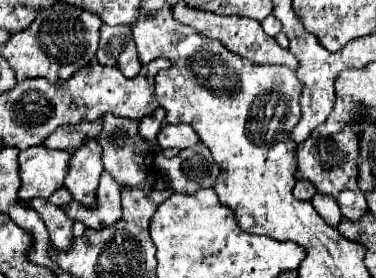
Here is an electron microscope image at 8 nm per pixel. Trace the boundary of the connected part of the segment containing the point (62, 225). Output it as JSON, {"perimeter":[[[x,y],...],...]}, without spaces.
{"perimeter":[[[30,199],[30,201],[22,201],[24,205],[32,207],[44,221],[44,225],[50,231],[50,241],[54,243],[54,247],[60,249],[68,249],[68,245],[72,243],[72,225],[74,221],[66,215],[64,209],[44,201],[44,199]]]}

